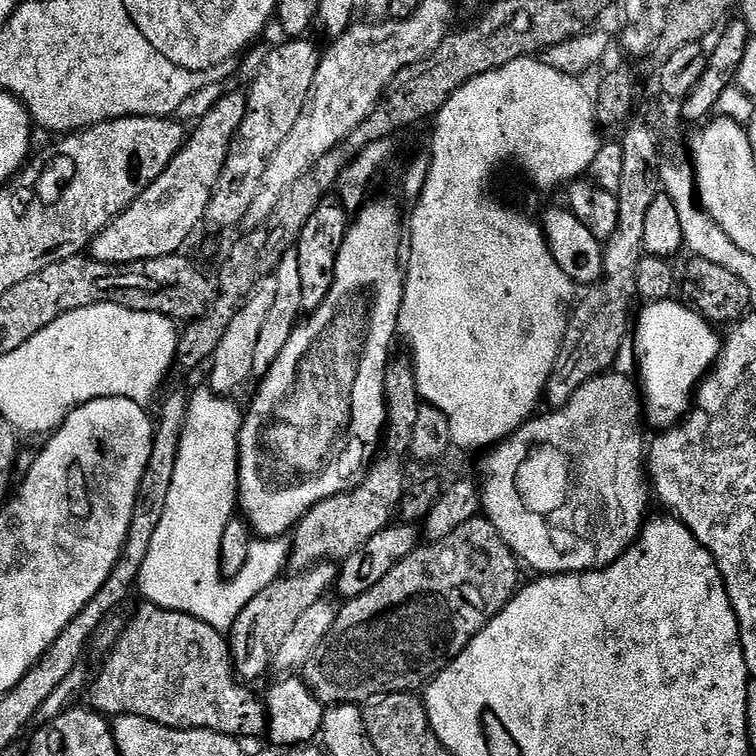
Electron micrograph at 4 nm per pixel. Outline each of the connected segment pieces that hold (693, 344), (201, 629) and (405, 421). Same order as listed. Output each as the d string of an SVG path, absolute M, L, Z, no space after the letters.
M669 298L645 303L643 305L645 308L641 312L639 309L638 323L634 328L634 336L640 339L640 376L638 375L638 380L642 385L646 420L651 427L653 424L656 430L667 430L679 424L688 415L694 404L694 393L712 371L722 353L722 338L720 342L720 336L716 333L719 331L695 308L677 300Z
M147 602L141 605L112 652L112 668L106 669L88 692L91 707L109 718L137 716L168 728L201 728L227 736L263 737L268 730L265 701L256 700L255 694L248 689L251 687L238 679L232 646L225 633L185 612L166 610Z
M397 355L388 365L386 390L388 422L382 440L382 451L365 475L364 481L349 492L318 502L307 512L295 529L296 541L290 547L290 568L293 573L305 572L315 564L343 562L397 519L410 479L404 473L404 459L408 460L418 410L421 406L420 388L416 385L416 366L411 355Z

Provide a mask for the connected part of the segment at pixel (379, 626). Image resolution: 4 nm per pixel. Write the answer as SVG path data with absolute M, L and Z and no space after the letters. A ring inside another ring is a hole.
M487 518L466 522L445 540L437 540L428 547L432 548L418 547L372 590L349 599L345 608L339 609L335 631L311 665L312 673L306 676L321 704L364 706L367 700L375 701L399 692L419 693L467 650L472 639L503 611L522 587L521 561Z

